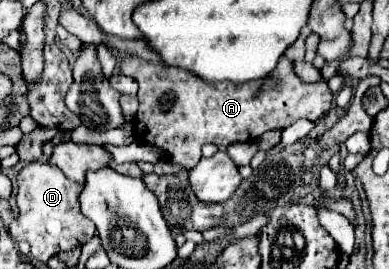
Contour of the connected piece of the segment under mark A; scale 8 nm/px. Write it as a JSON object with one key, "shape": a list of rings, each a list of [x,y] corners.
{"shape":[[[126,56],[120,62],[120,72],[126,76],[132,76],[138,82],[138,114],[136,114],[136,140],[150,144],[158,150],[162,150],[166,154],[166,160],[170,164],[178,164],[182,166],[184,172],[188,172],[190,168],[194,168],[200,160],[200,148],[206,142],[212,142],[216,146],[230,146],[236,142],[254,142],[258,140],[264,132],[278,128],[284,130],[288,126],[292,126],[296,120],[306,118],[316,122],[318,118],[326,116],[330,110],[330,102],[332,102],[332,90],[328,88],[326,80],[318,80],[314,84],[302,84],[296,76],[294,76],[294,65],[288,58],[282,58],[278,62],[278,66],[274,72],[265,79],[276,79],[280,82],[278,88],[264,92],[262,84],[267,80],[256,80],[246,82],[246,84],[234,84],[234,82],[200,82],[200,78],[196,78],[196,74],[188,74],[188,70],[176,70],[174,66],[158,66],[158,64],[150,64],[140,60],[138,56]]]}

